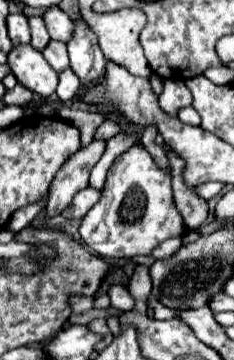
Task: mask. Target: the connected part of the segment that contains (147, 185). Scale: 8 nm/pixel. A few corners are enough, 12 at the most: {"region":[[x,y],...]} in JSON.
{"region":[[145,147],[113,161],[79,235],[101,257],[183,235],[171,175]]}

